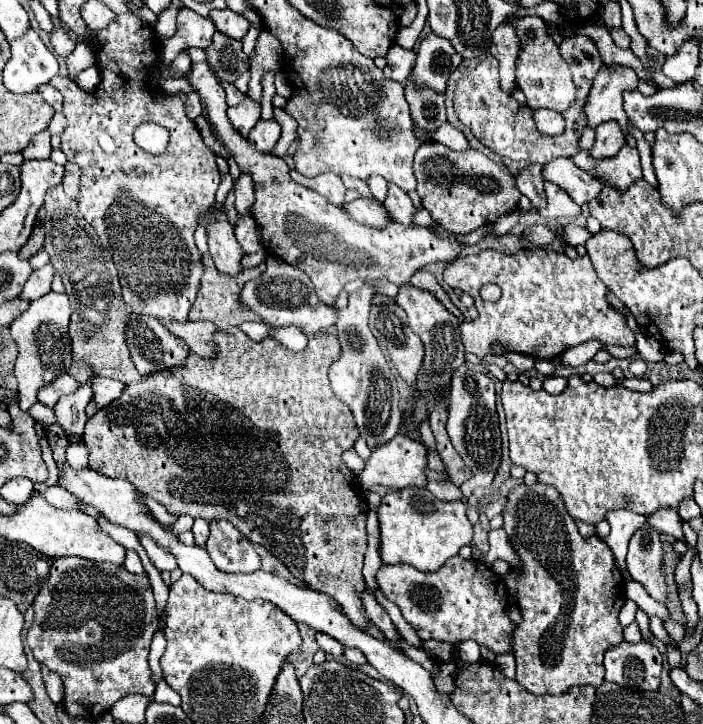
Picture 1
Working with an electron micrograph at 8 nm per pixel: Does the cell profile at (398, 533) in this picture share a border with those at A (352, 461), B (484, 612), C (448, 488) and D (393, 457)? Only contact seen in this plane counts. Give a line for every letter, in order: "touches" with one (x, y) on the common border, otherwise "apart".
A: apart
B: touches (420, 569)
C: touches (439, 498)
D: touches (406, 487)

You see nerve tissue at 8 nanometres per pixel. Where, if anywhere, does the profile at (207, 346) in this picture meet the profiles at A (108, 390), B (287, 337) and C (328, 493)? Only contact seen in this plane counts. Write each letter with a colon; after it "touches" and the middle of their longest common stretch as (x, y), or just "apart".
A: apart
B: apart
C: touches (209, 356)

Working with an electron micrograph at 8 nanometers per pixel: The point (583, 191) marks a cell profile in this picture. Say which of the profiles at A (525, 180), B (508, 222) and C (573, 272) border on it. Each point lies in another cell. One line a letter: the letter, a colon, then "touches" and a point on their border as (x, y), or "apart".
A: touches (542, 173)
B: apart
C: apart

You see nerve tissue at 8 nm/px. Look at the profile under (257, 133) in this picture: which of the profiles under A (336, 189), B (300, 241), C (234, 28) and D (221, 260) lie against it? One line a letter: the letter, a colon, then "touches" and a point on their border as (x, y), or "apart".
A: apart
B: touches (257, 148)
C: apart
D: apart

